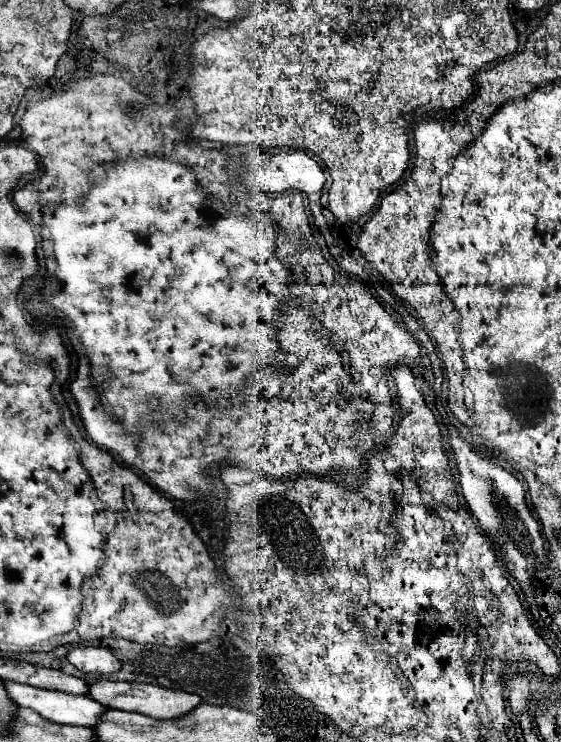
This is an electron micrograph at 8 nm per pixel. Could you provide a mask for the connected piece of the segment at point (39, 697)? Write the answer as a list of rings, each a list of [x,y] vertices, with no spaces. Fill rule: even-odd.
[[[4,682],[4,686],[18,706],[32,708],[42,714],[42,718],[58,724],[96,726],[100,716],[108,710],[90,696],[70,696],[66,692],[42,690],[16,682]]]

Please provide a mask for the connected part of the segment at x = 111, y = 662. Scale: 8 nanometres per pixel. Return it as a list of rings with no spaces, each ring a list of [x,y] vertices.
[[[74,646],[68,652],[68,662],[82,672],[100,672],[100,674],[114,674],[122,668],[120,660],[110,650],[94,646]]]

